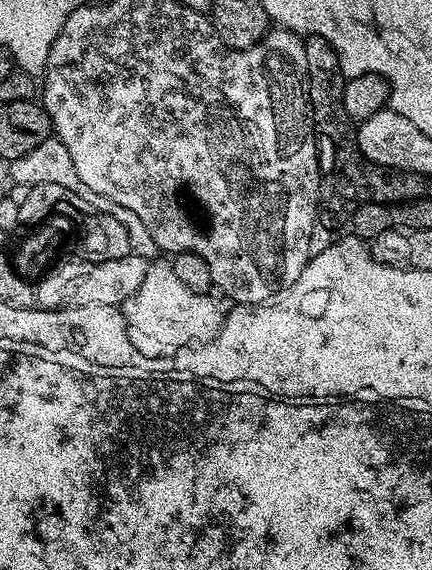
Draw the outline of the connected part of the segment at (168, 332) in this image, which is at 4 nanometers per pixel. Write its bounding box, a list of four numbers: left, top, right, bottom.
[119,260,223,356]

